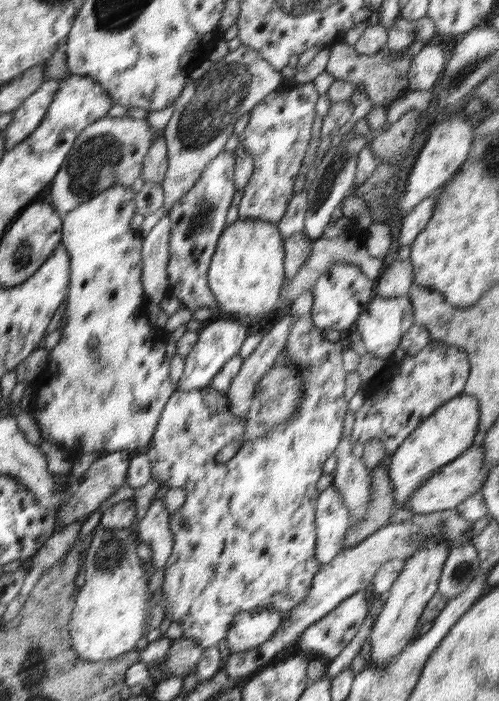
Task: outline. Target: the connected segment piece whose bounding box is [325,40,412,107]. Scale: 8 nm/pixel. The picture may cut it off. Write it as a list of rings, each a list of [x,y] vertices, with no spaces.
[[[340,42],[332,44],[330,58],[326,63],[325,71],[335,79],[350,82],[352,85],[362,85],[368,100],[373,107],[390,106],[407,90],[408,71],[410,71],[411,59],[400,52],[390,52],[384,48],[374,54],[365,55],[359,53],[354,46]]]

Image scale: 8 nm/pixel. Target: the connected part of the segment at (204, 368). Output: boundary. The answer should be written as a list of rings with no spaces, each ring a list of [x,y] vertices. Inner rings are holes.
[[[234,320],[212,321],[204,324],[198,333],[196,345],[191,352],[185,357],[185,367],[183,374],[177,384],[178,389],[190,391],[204,389],[208,387],[212,379],[222,367],[232,358],[239,354],[242,342],[247,337],[246,327]]]

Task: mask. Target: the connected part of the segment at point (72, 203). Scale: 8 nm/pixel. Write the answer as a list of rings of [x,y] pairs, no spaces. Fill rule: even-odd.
[[[100,118],[91,122],[73,143],[70,153],[62,163],[61,169],[51,180],[52,186],[47,197],[52,208],[62,218],[76,206],[88,202],[117,184],[129,188],[143,169],[148,149],[160,132],[151,132],[148,121],[126,118]]]

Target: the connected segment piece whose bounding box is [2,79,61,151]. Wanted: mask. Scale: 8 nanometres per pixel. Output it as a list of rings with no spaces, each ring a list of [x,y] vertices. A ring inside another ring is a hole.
[[[52,79],[44,82],[16,111],[12,112],[12,121],[2,132],[5,151],[12,150],[36,130],[48,112],[48,107],[54,101],[60,84],[60,81]]]

